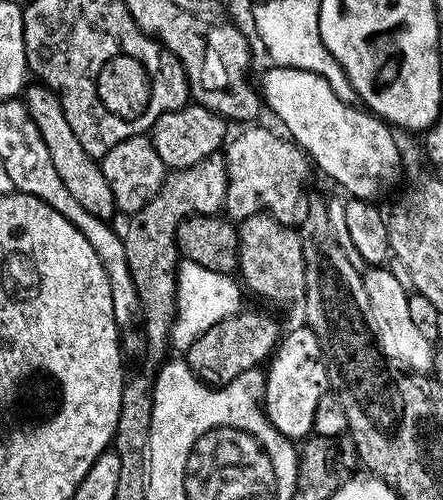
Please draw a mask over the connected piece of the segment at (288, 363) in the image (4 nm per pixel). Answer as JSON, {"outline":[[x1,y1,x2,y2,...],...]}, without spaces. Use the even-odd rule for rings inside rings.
{"outline":[[299,324,295,330,285,331,264,370,266,392,264,409,266,418,285,438,302,440,313,431,312,416,316,416,316,403,328,392,326,365,322,349,309,326]]}

